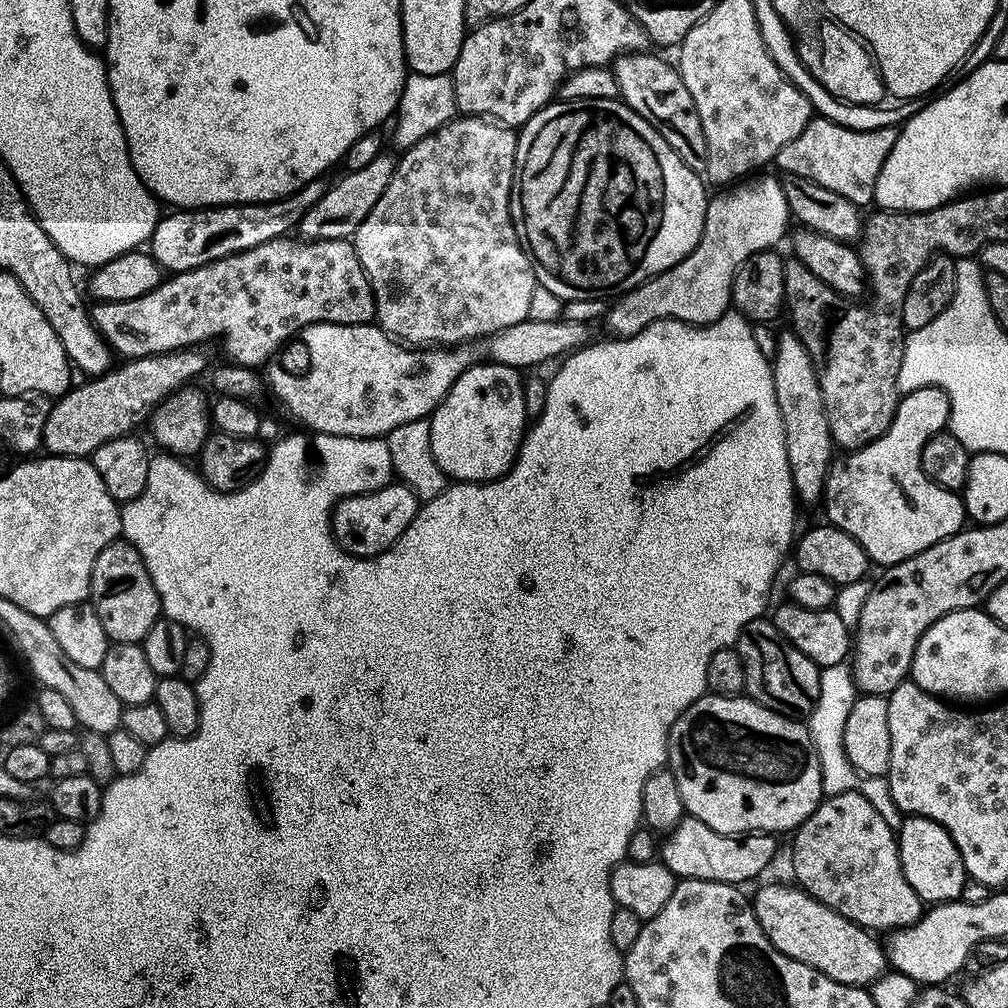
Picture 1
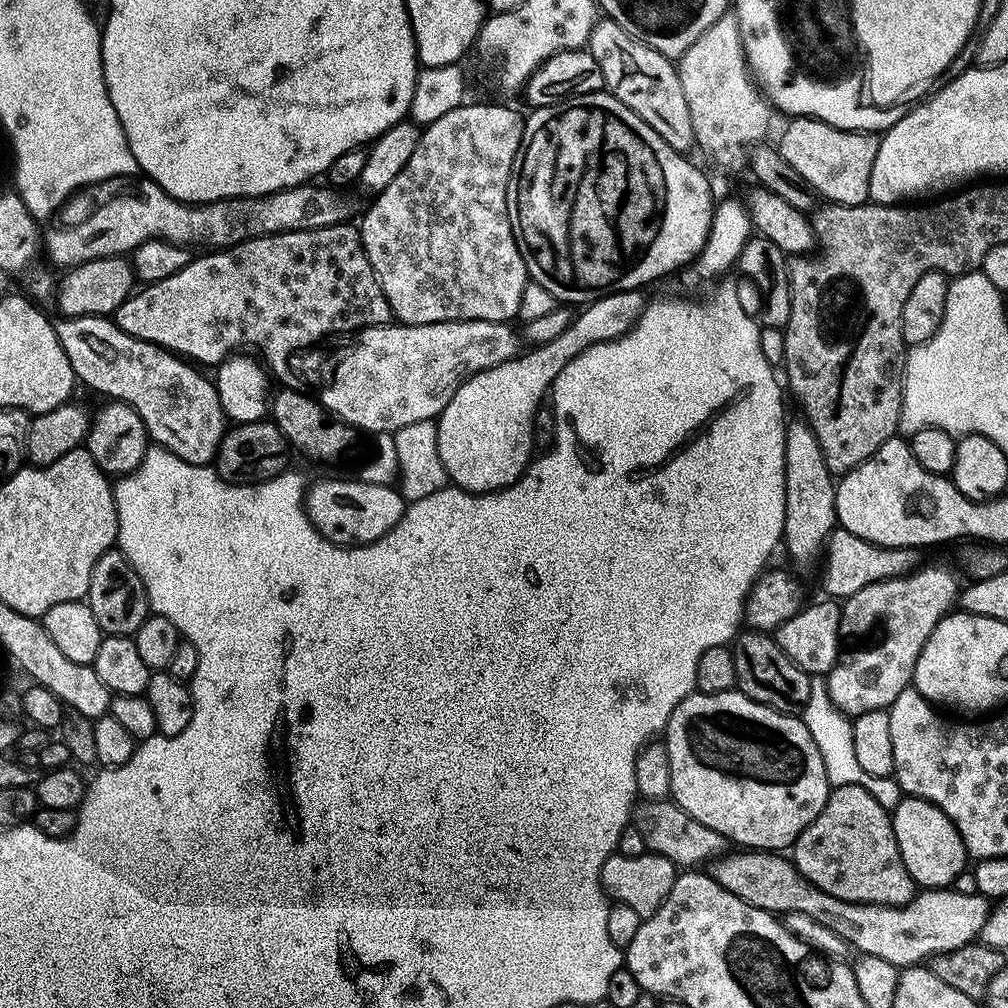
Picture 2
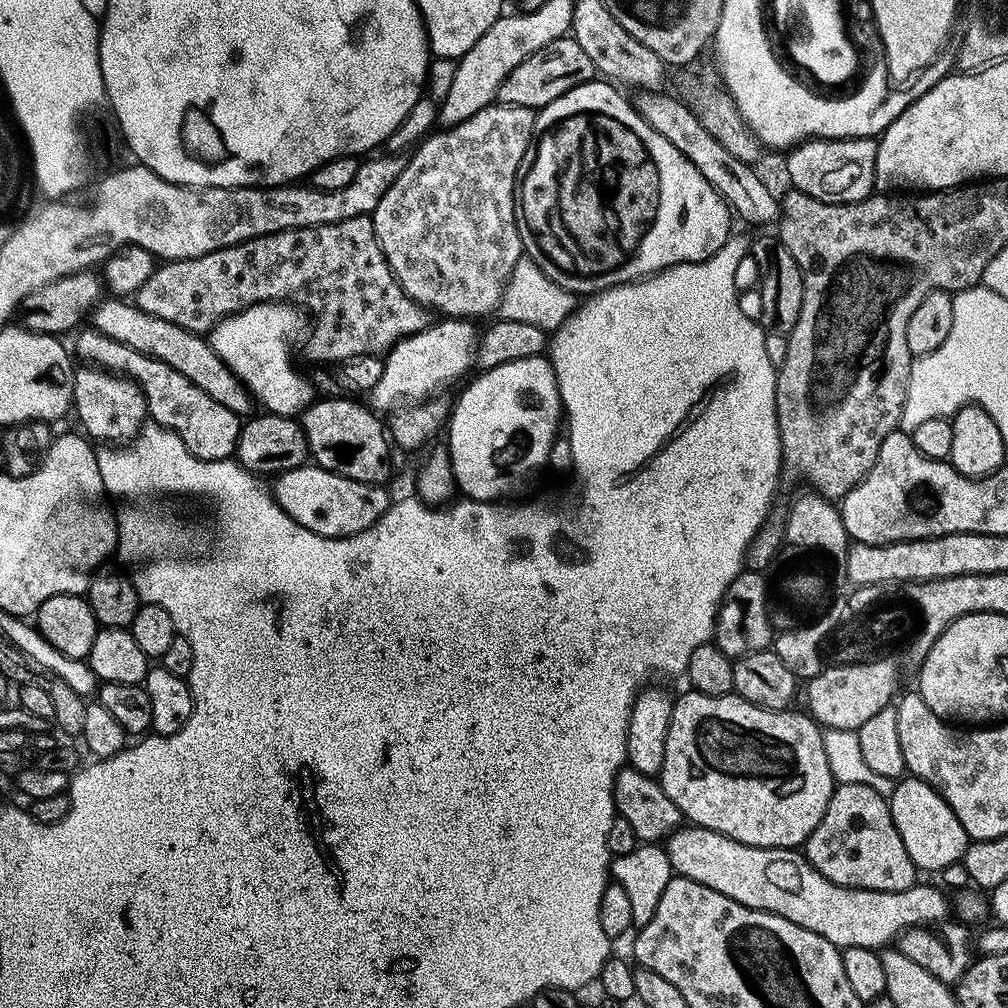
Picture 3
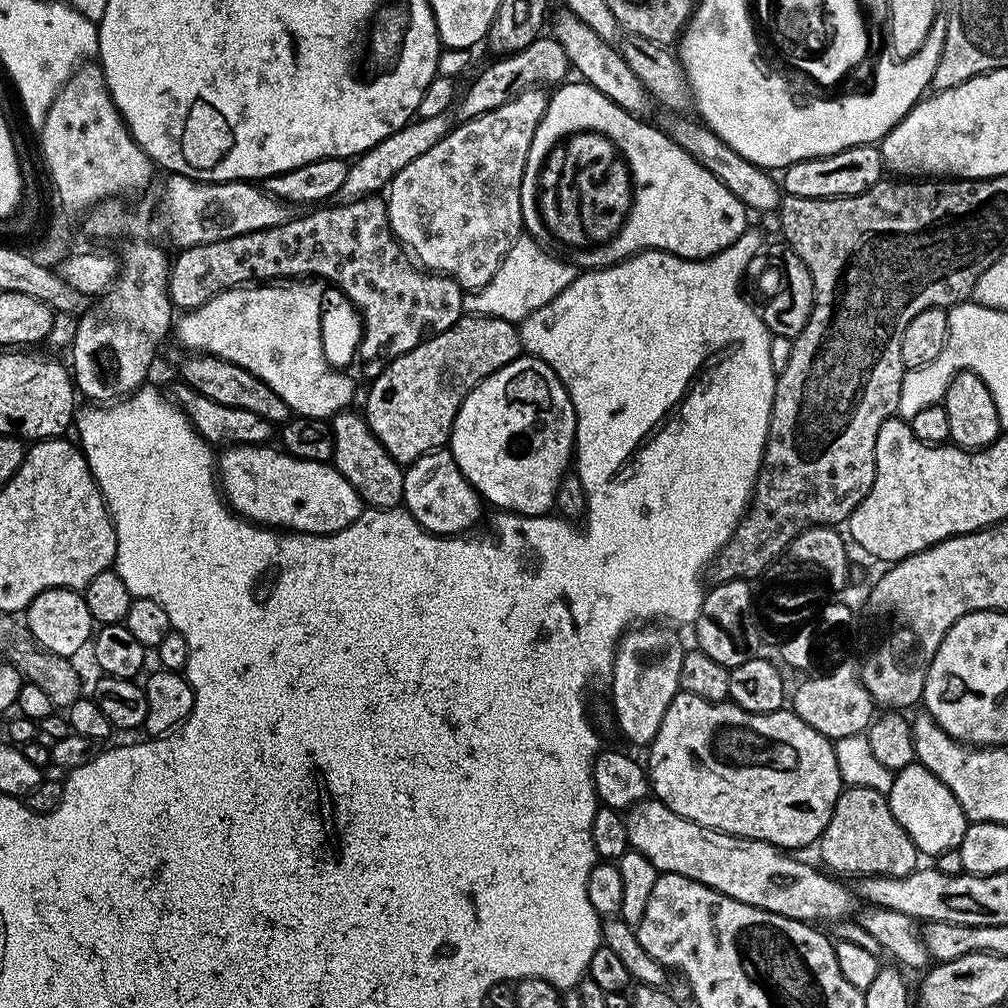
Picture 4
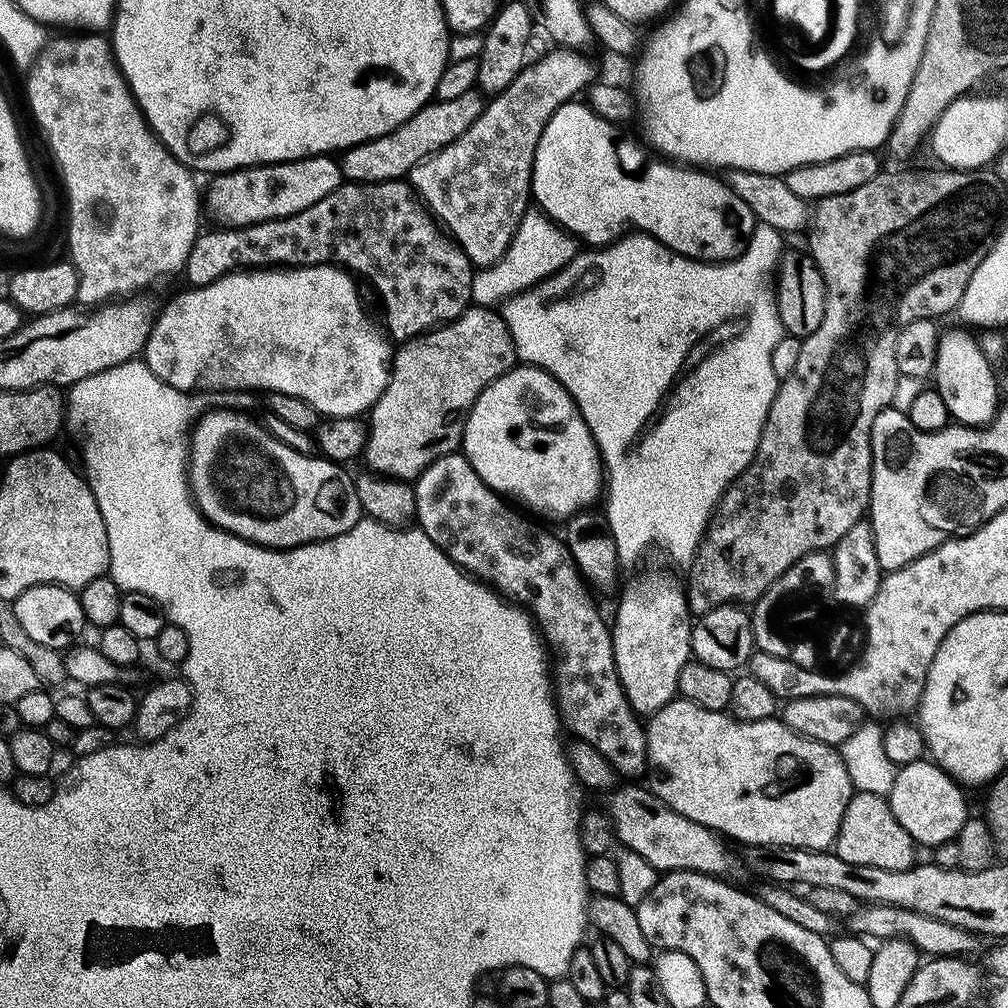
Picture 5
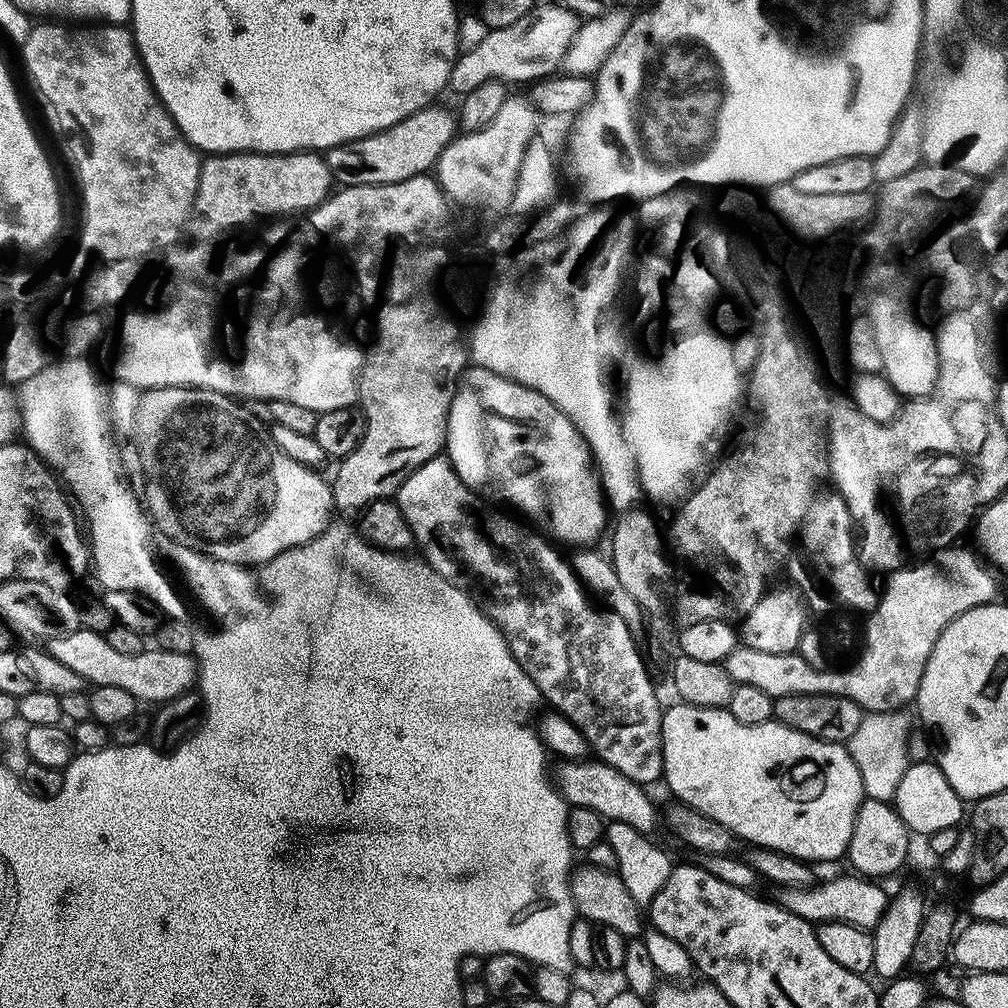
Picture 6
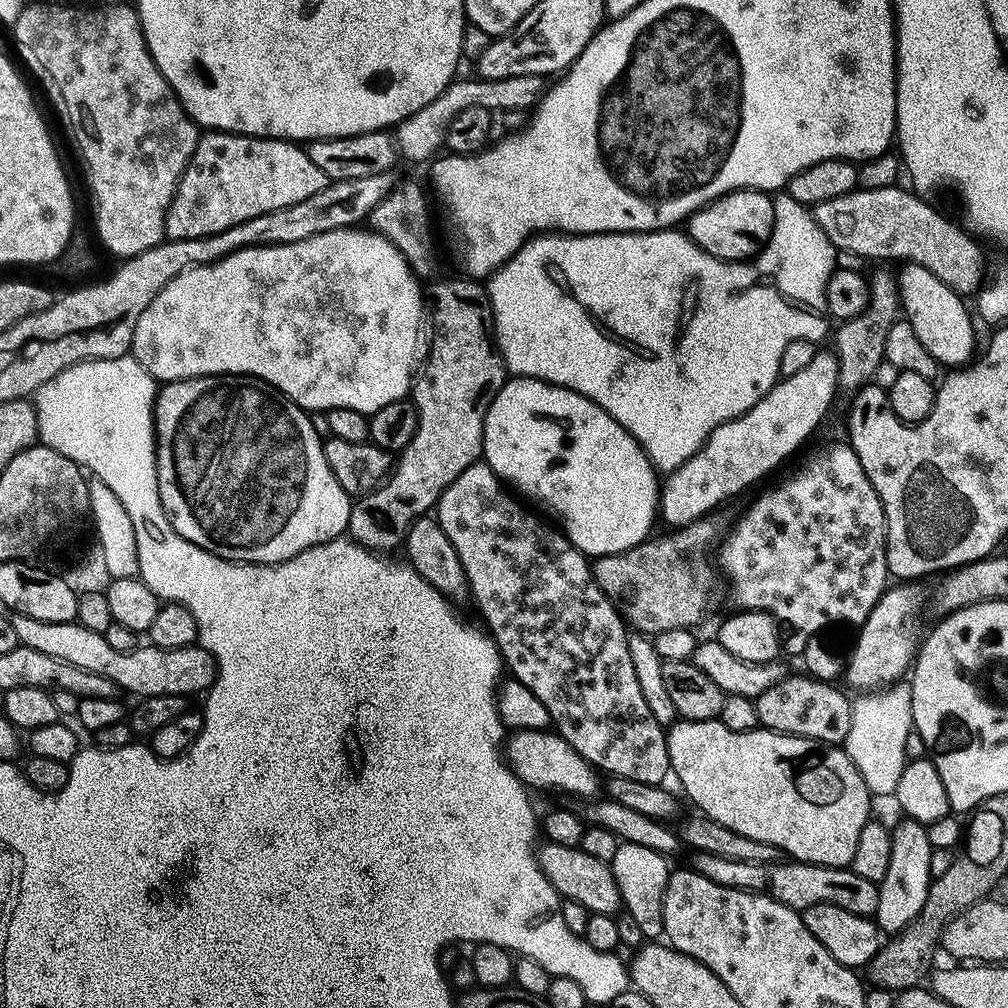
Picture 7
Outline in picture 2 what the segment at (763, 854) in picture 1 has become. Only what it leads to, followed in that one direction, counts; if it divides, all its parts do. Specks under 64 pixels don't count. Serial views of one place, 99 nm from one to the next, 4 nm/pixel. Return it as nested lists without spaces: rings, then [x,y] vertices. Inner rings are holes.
[[[668,798],[641,799],[635,805],[631,823],[640,831],[642,838],[646,838],[649,852],[658,854],[662,858],[670,858],[670,862],[674,862],[684,870],[704,866],[708,859],[711,861],[713,858],[719,858],[726,852],[726,841],[722,834],[718,834],[718,830],[710,830],[710,826],[702,826],[698,818],[690,818],[686,810],[682,810]]]

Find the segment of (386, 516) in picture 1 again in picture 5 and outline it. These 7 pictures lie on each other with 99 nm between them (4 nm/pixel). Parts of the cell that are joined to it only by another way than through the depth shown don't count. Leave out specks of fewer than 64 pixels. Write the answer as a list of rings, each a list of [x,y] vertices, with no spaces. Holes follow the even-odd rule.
[[[231,406],[205,412],[196,421],[188,446],[188,490],[196,509],[214,527],[264,548],[296,548],[350,530],[362,516],[350,476],[341,465],[316,454],[307,456],[298,449],[274,438],[263,423],[251,420],[244,412],[235,412]]]

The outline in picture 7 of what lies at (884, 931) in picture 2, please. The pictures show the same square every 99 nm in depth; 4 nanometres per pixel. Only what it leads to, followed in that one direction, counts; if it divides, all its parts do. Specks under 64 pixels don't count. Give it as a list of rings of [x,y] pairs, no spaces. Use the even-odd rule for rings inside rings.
[[[555,730],[513,731],[507,737],[502,752],[512,773],[529,789],[565,792],[568,796],[588,796],[587,798],[595,797],[599,788],[601,791],[601,773],[590,762],[586,762],[586,758],[582,758],[582,754],[578,754],[578,750],[574,750],[574,746],[570,746],[570,742],[563,740]]]

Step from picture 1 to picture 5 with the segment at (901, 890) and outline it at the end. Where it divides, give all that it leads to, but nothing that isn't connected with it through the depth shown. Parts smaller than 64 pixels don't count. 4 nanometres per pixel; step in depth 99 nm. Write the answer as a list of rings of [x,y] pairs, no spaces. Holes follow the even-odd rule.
[[[853,791],[842,814],[842,826],[836,835],[834,850],[845,862],[854,862],[854,866],[878,866],[878,870],[906,870],[918,860],[916,841],[902,830],[887,799],[869,792]]]

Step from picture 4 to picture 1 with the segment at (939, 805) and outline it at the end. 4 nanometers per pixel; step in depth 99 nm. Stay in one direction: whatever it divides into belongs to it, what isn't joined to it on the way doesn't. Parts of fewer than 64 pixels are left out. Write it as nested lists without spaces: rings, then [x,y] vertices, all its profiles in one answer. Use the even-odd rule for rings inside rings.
[[[908,816],[898,830],[898,843],[906,882],[914,886],[921,901],[933,905],[960,899],[966,879],[964,863],[958,854],[958,846],[954,846],[954,838],[950,838],[941,824],[925,816]]]

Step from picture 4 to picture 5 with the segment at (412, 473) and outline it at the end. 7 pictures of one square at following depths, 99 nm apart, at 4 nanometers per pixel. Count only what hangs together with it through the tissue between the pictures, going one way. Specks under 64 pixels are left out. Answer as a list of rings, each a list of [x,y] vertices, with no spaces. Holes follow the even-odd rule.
[[[459,451],[430,462],[430,466],[426,466],[426,470],[422,470],[416,477],[414,489],[414,520],[418,527],[469,576],[476,577],[492,591],[499,592],[505,600],[530,613],[545,645],[554,657],[550,668],[554,677],[554,699],[567,731],[569,728],[575,739],[590,742],[594,750],[602,750],[602,754],[606,754],[606,758],[616,767],[621,777],[636,778],[639,772],[641,775],[648,766],[648,733],[620,684],[609,625],[606,622],[604,625],[604,620],[592,602],[589,589],[582,581],[563,539],[557,533],[555,536],[554,533],[531,524],[527,515],[519,516],[515,512],[517,509],[505,497],[486,486],[482,478],[478,478],[474,466],[470,466],[468,459]]]

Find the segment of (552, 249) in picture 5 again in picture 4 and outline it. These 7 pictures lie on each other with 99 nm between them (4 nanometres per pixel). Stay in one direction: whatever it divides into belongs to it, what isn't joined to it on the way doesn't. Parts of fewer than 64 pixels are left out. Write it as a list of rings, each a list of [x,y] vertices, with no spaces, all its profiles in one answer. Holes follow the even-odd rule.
[[[522,234],[507,252],[502,266],[490,283],[464,296],[463,310],[465,315],[498,317],[518,324],[534,310],[548,305],[566,286],[576,280],[577,275],[578,270],[574,264],[550,253],[532,236]]]

